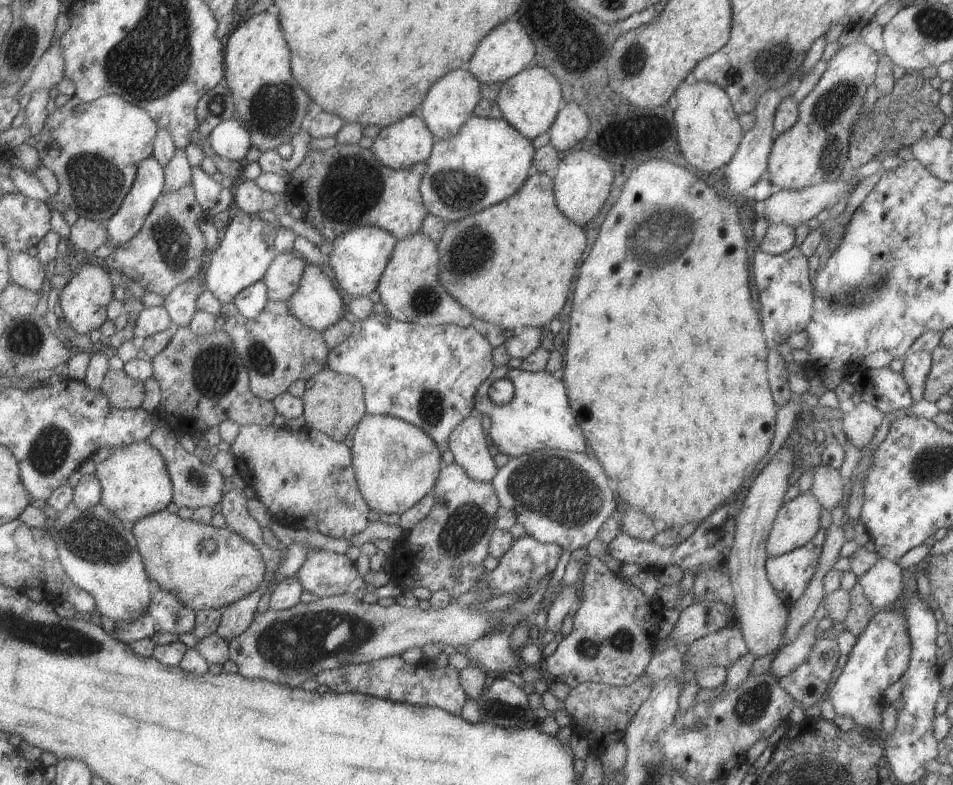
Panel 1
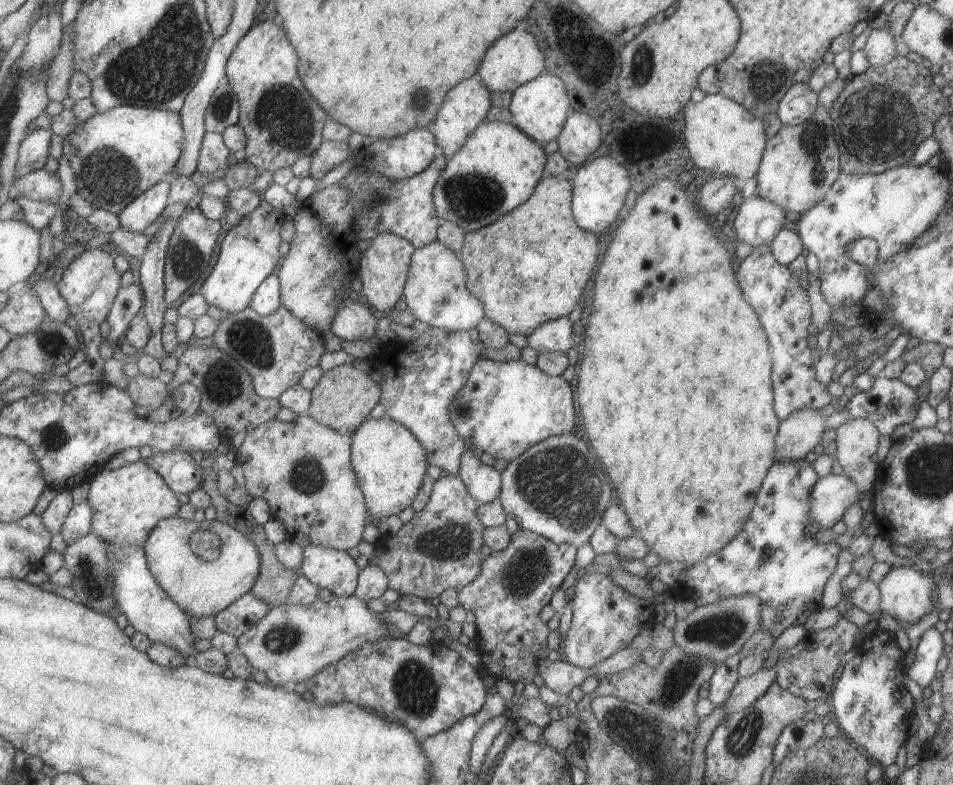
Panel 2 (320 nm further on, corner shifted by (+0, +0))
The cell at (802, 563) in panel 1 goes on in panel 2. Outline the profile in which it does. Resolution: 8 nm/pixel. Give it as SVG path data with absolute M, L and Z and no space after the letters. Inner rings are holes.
M804 459L775 461L766 472L756 494L756 501L743 523L743 528L719 551L699 561L686 565L677 561L661 562L654 567L646 567L642 561L621 561L621 566L631 574L643 577L647 582L653 578L666 585L665 595L670 598L692 600L696 607L710 605L736 595L753 595L760 606L758 630L769 632L776 639L786 628L803 625L813 611L821 608L821 592L825 582L837 564L839 547L834 541L816 542L813 535L803 536L807 524L812 524L810 514L810 492L817 480L811 463Z

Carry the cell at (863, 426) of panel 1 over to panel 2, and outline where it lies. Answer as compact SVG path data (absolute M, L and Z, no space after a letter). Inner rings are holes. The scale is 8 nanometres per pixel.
M849 418L836 428L833 455L843 472L868 497L879 471L878 463L871 461L877 450L879 431L868 420Z

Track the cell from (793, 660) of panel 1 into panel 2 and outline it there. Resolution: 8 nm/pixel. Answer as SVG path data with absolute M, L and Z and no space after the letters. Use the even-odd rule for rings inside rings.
M774 667L769 670L761 668L749 676L738 677L738 681L731 689L727 700L721 704L725 716L753 704L767 690L775 677Z

